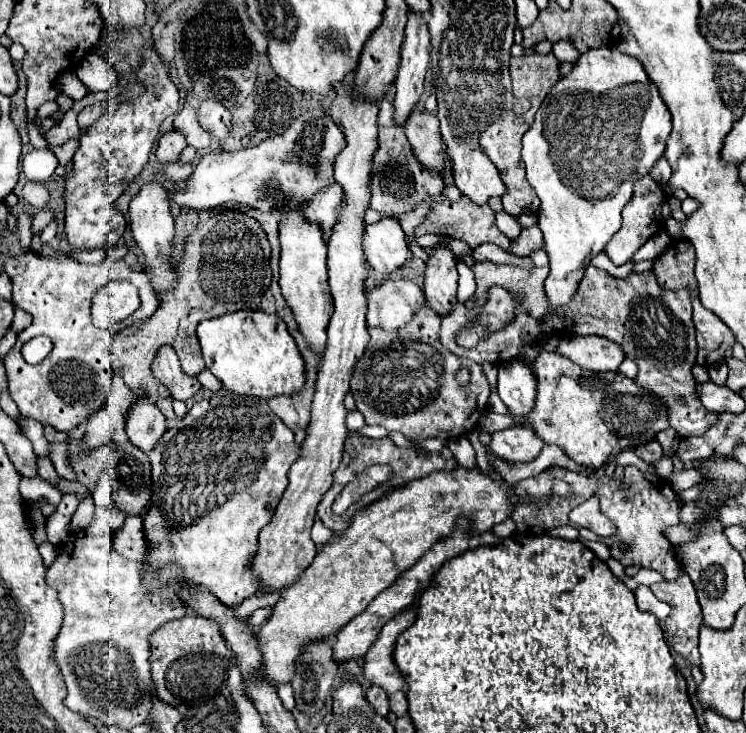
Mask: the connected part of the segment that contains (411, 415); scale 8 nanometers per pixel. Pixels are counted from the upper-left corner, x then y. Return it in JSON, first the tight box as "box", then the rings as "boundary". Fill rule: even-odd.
{"box":[352,305,488,441],"boundary":[[[424,305],[424,309],[420,309],[412,323],[404,329],[372,329],[372,339],[366,347],[366,353],[352,375],[352,395],[368,425],[400,431],[412,441],[428,437],[440,437],[446,441],[448,437],[460,437],[476,429],[480,417],[488,411],[488,379],[478,363],[472,359],[456,357],[444,349],[444,345],[440,345],[438,331],[440,317],[436,317],[428,305]],[[462,367],[470,369],[468,385],[460,385],[456,379],[456,373]]]}

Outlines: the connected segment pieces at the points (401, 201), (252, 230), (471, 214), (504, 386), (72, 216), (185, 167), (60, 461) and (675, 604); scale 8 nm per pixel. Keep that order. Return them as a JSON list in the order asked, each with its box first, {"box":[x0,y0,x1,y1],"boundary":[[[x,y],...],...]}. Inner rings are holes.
[{"box":[370,99,442,213],"boundary":[[[382,99],[378,113],[378,151],[372,163],[372,199],[370,209],[380,213],[406,213],[416,207],[416,203],[424,201],[430,195],[442,193],[442,179],[436,173],[428,173],[428,169],[420,169],[416,165],[416,157],[412,157],[412,149],[408,139],[404,137],[404,129],[396,129],[392,125],[392,101]]]},{"box":[80,211,270,453],"boundary":[[[224,211],[218,215],[204,217],[198,223],[196,233],[186,239],[186,249],[182,261],[176,265],[178,287],[172,293],[164,293],[160,307],[148,321],[140,321],[132,327],[122,329],[116,335],[112,349],[114,363],[114,387],[106,405],[94,413],[86,423],[86,433],[80,443],[80,453],[94,451],[112,441],[114,431],[124,429],[126,415],[132,405],[146,397],[148,401],[158,401],[170,397],[166,385],[156,381],[150,373],[150,363],[160,345],[168,343],[178,353],[184,375],[202,373],[204,359],[200,357],[200,345],[196,337],[196,325],[202,319],[220,317],[238,309],[258,309],[262,293],[268,289],[270,271],[270,243],[266,233],[260,229],[256,219],[246,217],[240,211]]]},{"box":[416,195,510,249],"boundary":[[[462,195],[458,202],[450,201],[442,201],[440,205],[436,205],[434,209],[432,209],[432,213],[428,215],[428,219],[416,229],[416,237],[418,235],[426,235],[426,233],[442,233],[442,235],[450,235],[450,237],[454,237],[454,239],[460,239],[460,241],[466,241],[470,247],[476,247],[476,245],[480,245],[480,243],[484,243],[484,241],[490,241],[490,243],[496,243],[498,247],[502,247],[502,249],[506,249],[508,245],[510,245],[510,239],[506,237],[506,235],[502,235],[500,231],[498,231],[498,227],[496,227],[496,223],[494,223],[494,211],[488,207],[488,205],[474,205],[466,195]],[[478,217],[484,217],[482,219],[482,231],[480,231],[480,235],[476,235],[478,233]]]},{"box":[498,357,536,417],"boundary":[[[518,357],[512,361],[504,361],[504,365],[500,365],[498,369],[498,395],[502,403],[508,407],[510,417],[526,417],[536,401],[536,375],[532,367]]]},{"box":[46,49,178,249],"boundary":[[[154,49],[144,51],[144,61],[140,69],[128,77],[118,77],[116,87],[110,93],[90,93],[64,115],[64,119],[46,131],[50,147],[62,145],[72,137],[80,139],[80,147],[74,155],[74,171],[66,177],[66,239],[74,249],[96,249],[116,243],[126,229],[122,213],[114,207],[114,201],[124,193],[130,181],[146,165],[154,141],[158,137],[160,123],[178,111],[178,89],[170,81],[168,71]],[[142,83],[146,93],[132,97],[132,101],[118,101],[128,85]],[[98,101],[108,101],[112,107],[82,135],[78,127],[78,111]]]},{"box":[162,161,192,181],"boundary":[[[182,161],[168,163],[162,167],[162,173],[164,173],[164,177],[168,177],[172,181],[182,181],[184,177],[188,177],[192,173],[192,163],[182,163]]]},{"box":[48,443,76,481],"boundary":[[[52,443],[52,445],[48,447],[48,457],[50,457],[50,461],[54,463],[54,467],[56,467],[56,471],[58,471],[60,477],[66,477],[66,479],[70,479],[70,481],[76,479],[72,467],[70,467],[70,463],[68,463],[68,459],[66,459],[66,445],[64,445],[64,443]]]},{"box":[650,573,702,667],"boundary":[[[682,573],[676,581],[672,581],[672,583],[662,581],[662,583],[652,585],[650,589],[652,589],[652,593],[654,593],[660,601],[664,601],[664,603],[668,603],[668,605],[672,607],[668,619],[664,621],[664,639],[668,641],[668,645],[670,645],[676,653],[684,655],[692,665],[700,667],[698,629],[700,629],[700,625],[702,625],[702,613],[700,613],[700,603],[698,603],[698,599],[696,599],[696,591],[694,591],[692,581],[688,581],[688,575]]]}]

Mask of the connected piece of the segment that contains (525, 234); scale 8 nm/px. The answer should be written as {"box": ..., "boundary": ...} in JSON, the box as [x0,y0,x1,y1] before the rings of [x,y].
{"box":[510,225,544,257],"boundary":[[[534,225],[534,227],[528,227],[528,229],[522,229],[520,237],[512,241],[510,245],[510,253],[518,255],[518,257],[524,257],[524,255],[530,255],[532,251],[538,251],[544,247],[544,239],[542,239],[542,233],[540,229]]]}

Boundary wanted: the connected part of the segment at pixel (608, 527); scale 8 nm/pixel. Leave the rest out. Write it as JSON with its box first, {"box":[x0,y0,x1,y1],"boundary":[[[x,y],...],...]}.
{"box":[570,497,616,535],"boundary":[[[592,497],[588,501],[584,501],[582,505],[578,505],[572,513],[570,513],[570,521],[574,525],[580,525],[580,527],[586,527],[598,535],[614,535],[616,533],[616,527],[614,523],[600,513],[600,507],[598,507],[598,497]]]}

